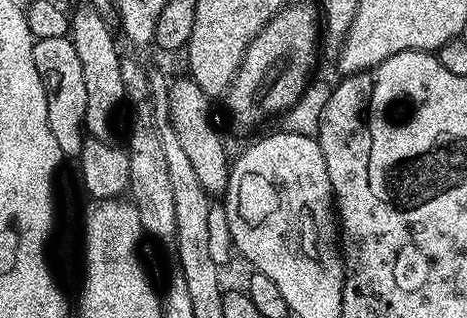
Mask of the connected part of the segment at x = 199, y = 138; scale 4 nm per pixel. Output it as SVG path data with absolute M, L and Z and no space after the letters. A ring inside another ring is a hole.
M182 74L179 80L171 79L169 83L172 127L185 156L192 162L192 171L199 179L199 186L207 194L225 193L226 183L230 177L231 161L226 160L226 150L222 146L222 140L214 130L213 122L210 121L211 97L207 96L204 90L200 90L200 86L196 86L196 82L186 74Z

